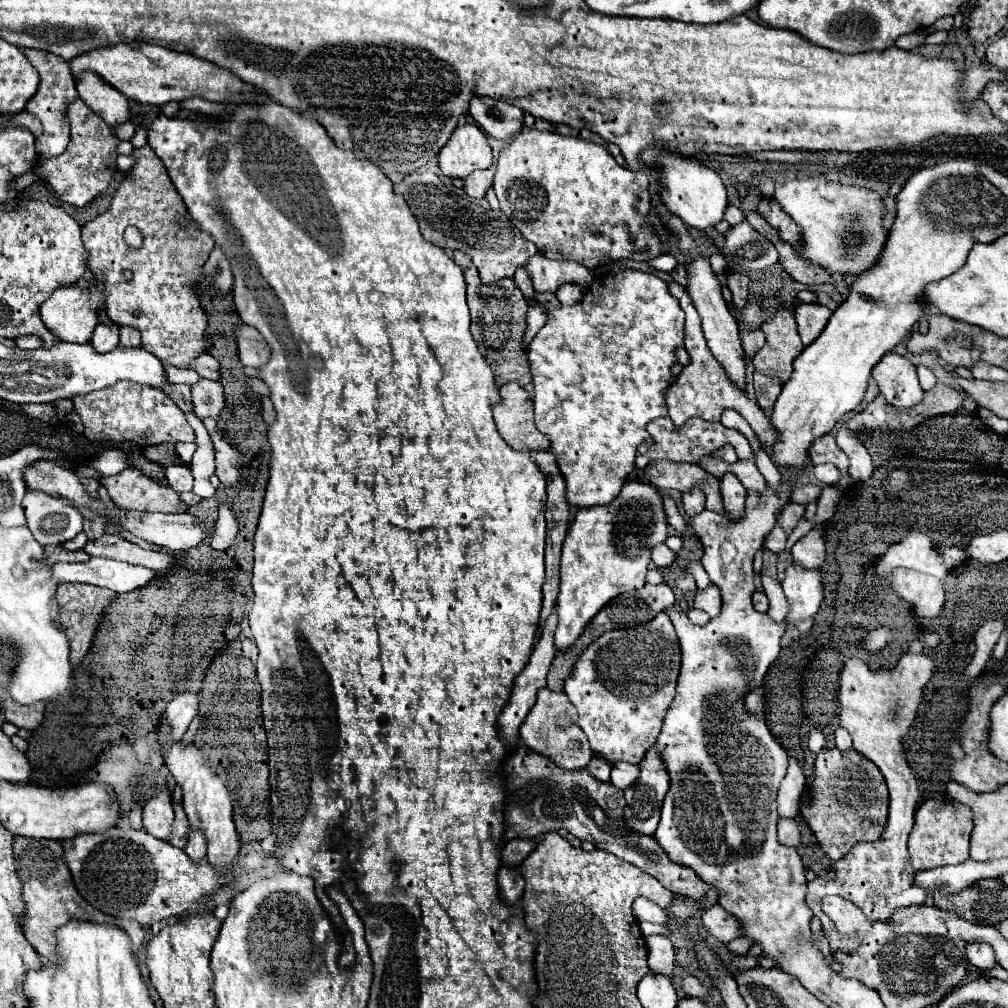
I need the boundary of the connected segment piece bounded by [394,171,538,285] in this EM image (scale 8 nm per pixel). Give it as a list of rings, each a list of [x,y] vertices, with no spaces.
[[[414,171],[394,185],[394,193],[402,195],[416,217],[426,241],[440,249],[458,249],[466,253],[478,267],[482,283],[490,285],[504,277],[514,277],[514,271],[528,263],[538,253],[536,245],[526,241],[502,211],[484,209],[482,205],[458,195],[458,189],[448,187],[440,175],[432,171]]]

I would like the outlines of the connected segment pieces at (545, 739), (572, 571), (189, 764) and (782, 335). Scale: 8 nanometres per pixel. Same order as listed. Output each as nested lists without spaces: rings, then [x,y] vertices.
[[[546,687],[538,691],[536,703],[520,727],[520,737],[530,749],[554,759],[554,763],[560,763],[562,769],[582,769],[590,763],[594,753],[576,721],[578,713],[570,703],[570,699],[564,693],[556,693]]]
[[[626,481],[620,495],[608,507],[578,509],[564,545],[560,563],[560,593],[556,601],[558,629],[556,649],[570,647],[586,623],[616,595],[640,589],[646,581],[650,551],[668,537],[668,521],[660,491],[650,483]]]
[[[174,743],[172,747],[166,747],[164,759],[166,759],[166,767],[174,775],[176,783],[182,785],[182,805],[184,805],[184,811],[190,819],[190,827],[204,833],[204,837],[206,837],[210,865],[216,867],[216,869],[230,867],[240,853],[240,837],[234,829],[232,799],[230,799],[230,793],[228,793],[226,785],[204,763],[204,757],[194,747],[194,743],[190,743],[190,745]]]
[[[780,309],[762,323],[766,345],[754,357],[756,373],[770,375],[786,383],[792,375],[792,361],[802,353],[804,345],[796,331],[794,311]]]

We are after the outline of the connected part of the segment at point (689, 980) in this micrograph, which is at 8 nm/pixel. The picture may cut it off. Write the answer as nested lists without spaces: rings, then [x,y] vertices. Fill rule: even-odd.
[[[686,977],[682,983],[682,989],[688,997],[712,997],[710,989],[706,985],[702,985],[696,977]]]

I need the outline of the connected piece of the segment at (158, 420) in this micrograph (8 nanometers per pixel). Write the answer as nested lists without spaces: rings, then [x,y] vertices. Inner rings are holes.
[[[124,381],[88,395],[74,395],[72,403],[84,423],[84,435],[90,441],[132,441],[140,447],[150,447],[158,443],[196,439],[196,433],[186,421],[186,415],[162,389]]]

